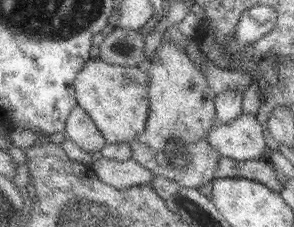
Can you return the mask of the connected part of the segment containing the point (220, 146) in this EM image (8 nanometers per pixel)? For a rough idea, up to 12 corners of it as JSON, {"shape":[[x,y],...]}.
{"shape":[[254,114],[217,121],[208,142],[237,161],[264,158],[265,136]]}

